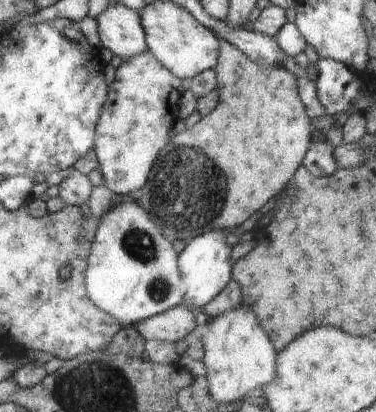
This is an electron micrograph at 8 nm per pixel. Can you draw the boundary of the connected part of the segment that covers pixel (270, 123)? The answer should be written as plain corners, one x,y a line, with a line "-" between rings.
219,39
219,58
213,69
217,75
217,90
219,91
219,100
217,106
200,121
192,127
185,128
178,133
160,150
154,165
148,174
147,182
144,187
138,191
139,204
152,215
153,220
161,227
163,234
170,239
184,239
189,242
200,234
212,231
214,229
226,229
226,227
236,226
238,229
241,223
248,217
258,211
270,197
274,197
278,191
286,187
286,183
292,180
296,170
302,165
309,144
311,143
312,125
309,117
306,115
305,105
299,96
297,88
297,79
293,73
283,68
282,65
266,65
254,63
243,51
240,51
235,45
227,42
225,39

